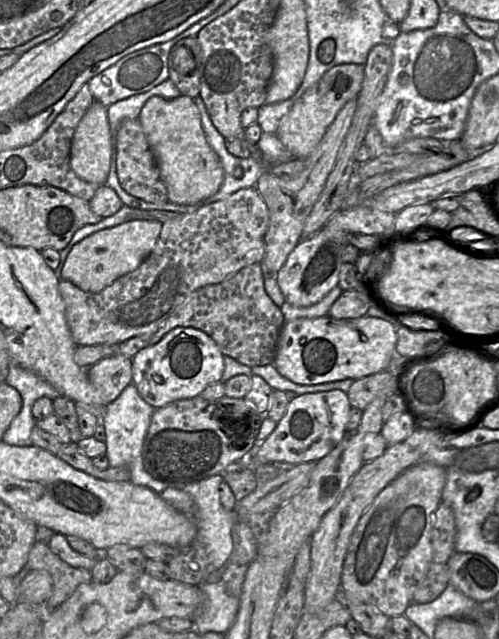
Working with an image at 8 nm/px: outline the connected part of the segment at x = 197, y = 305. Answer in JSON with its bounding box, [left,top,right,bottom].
[118,263,285,367]

